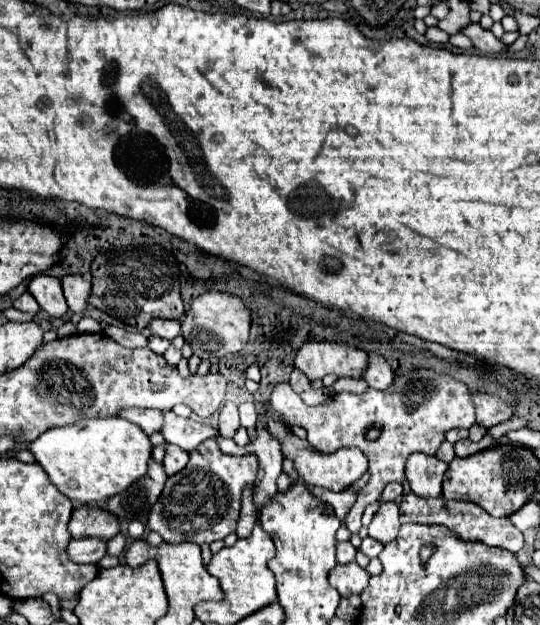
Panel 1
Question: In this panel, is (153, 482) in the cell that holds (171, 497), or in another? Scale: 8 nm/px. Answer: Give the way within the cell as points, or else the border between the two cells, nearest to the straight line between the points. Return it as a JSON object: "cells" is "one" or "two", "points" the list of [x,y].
{"cells":"two","points":[[146,525],[148,523],[148,516],[151,507],[159,500],[159,497],[163,492],[166,480],[168,479],[168,476]]}

